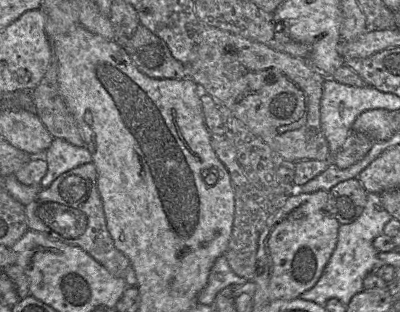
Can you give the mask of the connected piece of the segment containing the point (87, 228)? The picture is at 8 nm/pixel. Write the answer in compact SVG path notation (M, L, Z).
M92 162L61 174L25 206L25 214L30 230L41 232L66 244L78 246L113 276L125 277L130 262L115 247L107 229L103 205L97 188L97 170Z

